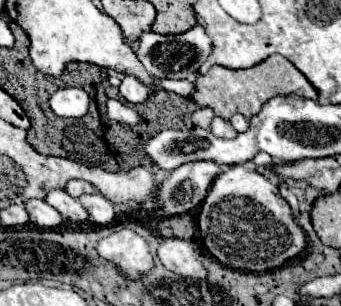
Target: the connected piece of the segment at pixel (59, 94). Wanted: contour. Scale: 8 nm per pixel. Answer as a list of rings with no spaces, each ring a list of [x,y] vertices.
[[[60,88],[50,96],[50,108],[56,116],[82,118],[88,112],[88,94],[82,88]]]

